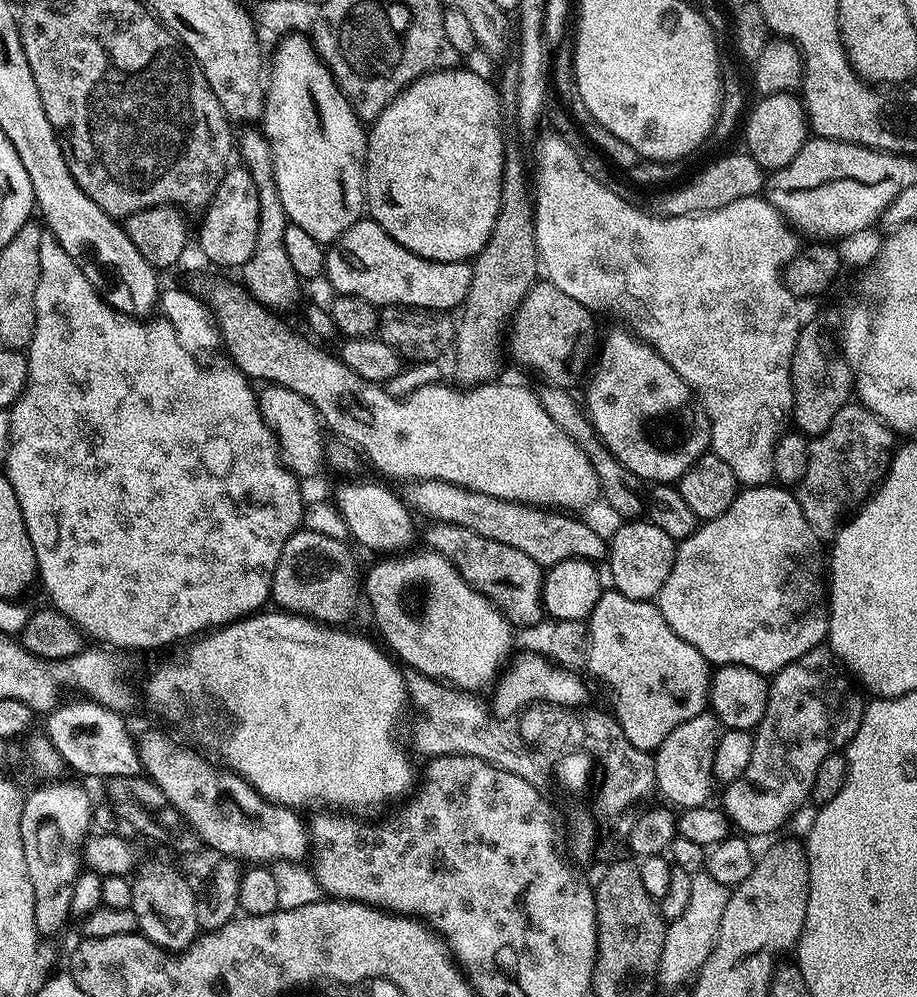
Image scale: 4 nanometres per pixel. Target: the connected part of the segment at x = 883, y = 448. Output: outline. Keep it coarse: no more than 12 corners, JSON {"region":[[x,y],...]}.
{"region":[[859,402],[809,439],[794,495],[831,541],[883,481],[892,429]]}

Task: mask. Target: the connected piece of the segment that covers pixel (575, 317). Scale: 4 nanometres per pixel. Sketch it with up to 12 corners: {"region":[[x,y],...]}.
{"region":[[537,282],[506,348],[544,382],[576,356],[593,313]]}

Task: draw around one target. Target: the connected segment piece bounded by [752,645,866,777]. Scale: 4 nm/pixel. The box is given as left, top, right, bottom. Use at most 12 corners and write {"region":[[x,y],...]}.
{"region":[[819,645],[774,674],[753,744],[800,740],[796,776],[866,707]]}

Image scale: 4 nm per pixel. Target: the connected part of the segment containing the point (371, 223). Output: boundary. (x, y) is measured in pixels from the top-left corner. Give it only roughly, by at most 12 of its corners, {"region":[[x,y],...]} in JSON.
{"region":[[362,218],[327,249],[332,292],[459,309],[471,263],[427,260]]}

